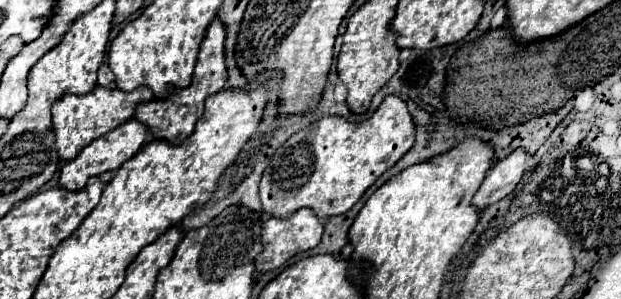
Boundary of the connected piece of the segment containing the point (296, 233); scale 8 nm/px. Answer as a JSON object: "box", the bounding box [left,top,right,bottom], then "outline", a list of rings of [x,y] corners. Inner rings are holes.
{"box":[255,207,323,271],"outline":[[[309,207],[295,211],[289,219],[271,217],[263,223],[263,237],[261,237],[263,251],[256,257],[255,265],[259,271],[271,271],[275,267],[281,267],[285,261],[289,261],[297,253],[317,247],[321,241],[321,235],[323,235],[323,223],[321,219],[317,219],[317,215],[313,215],[313,211],[309,211]]]}

